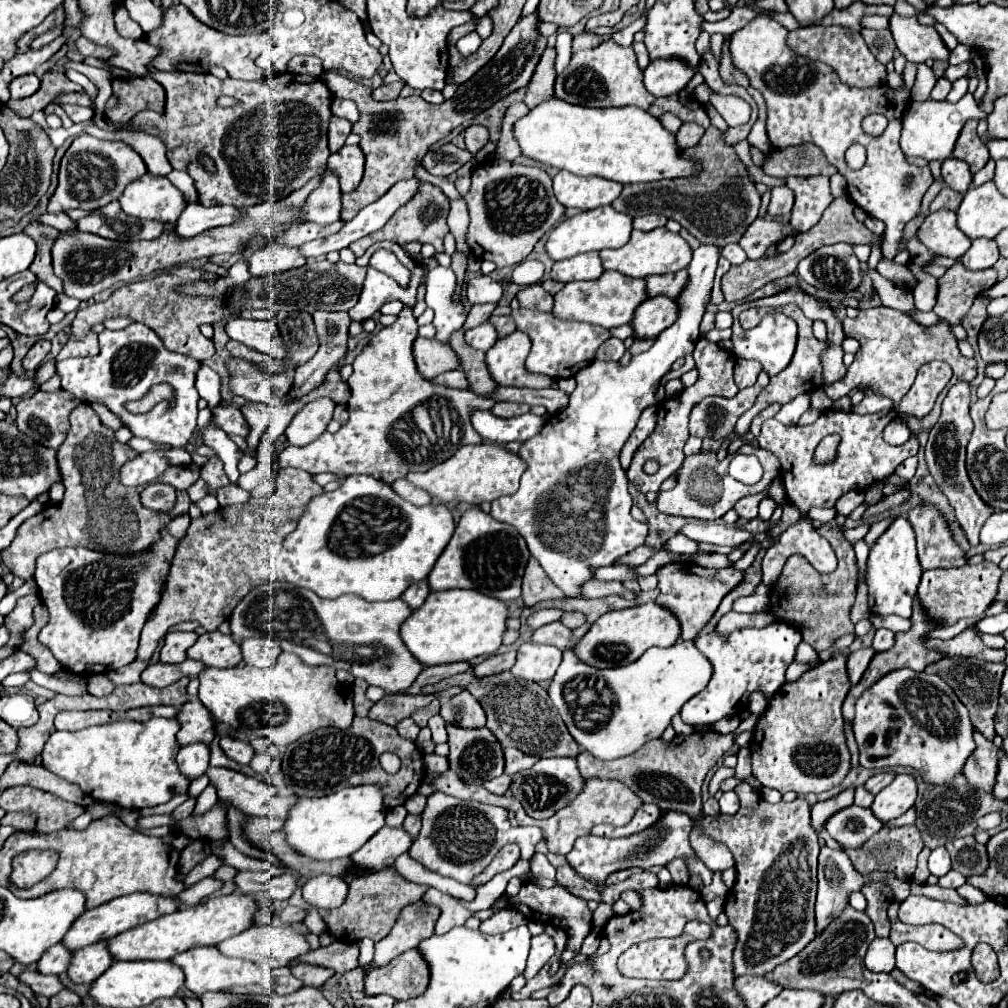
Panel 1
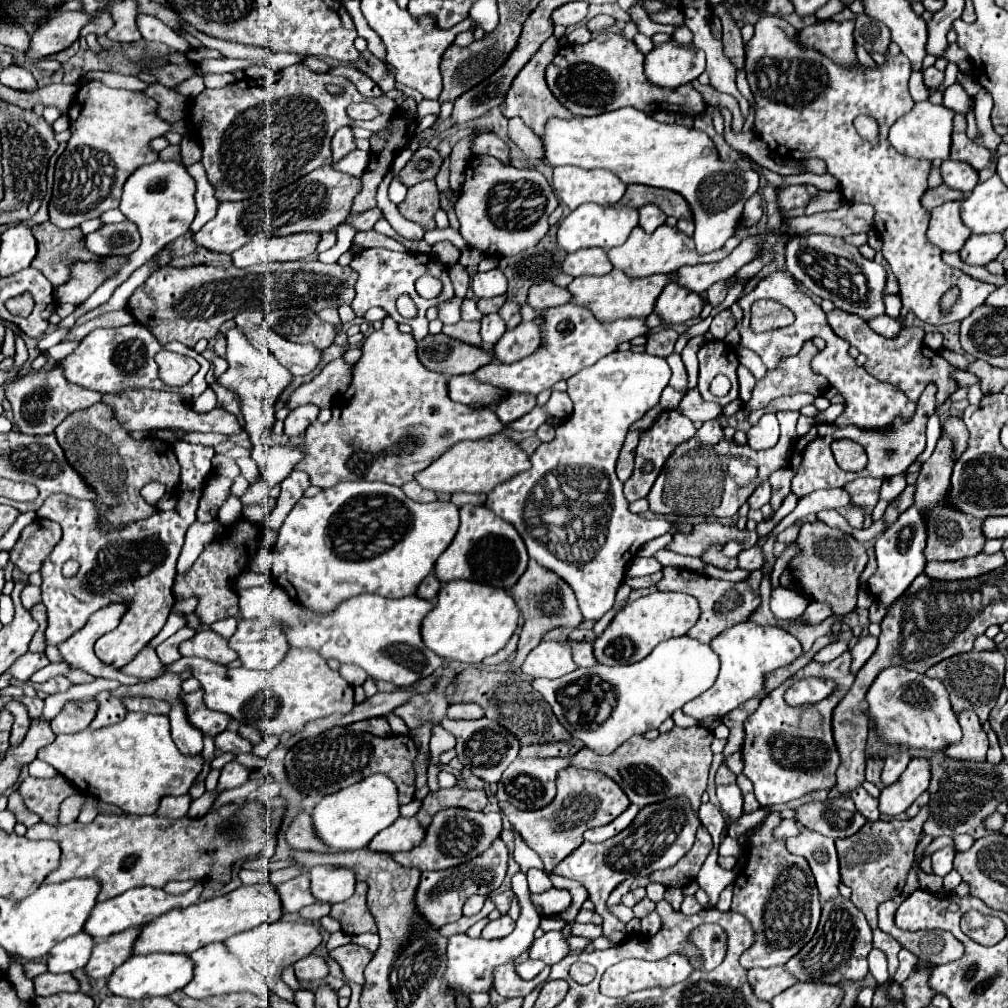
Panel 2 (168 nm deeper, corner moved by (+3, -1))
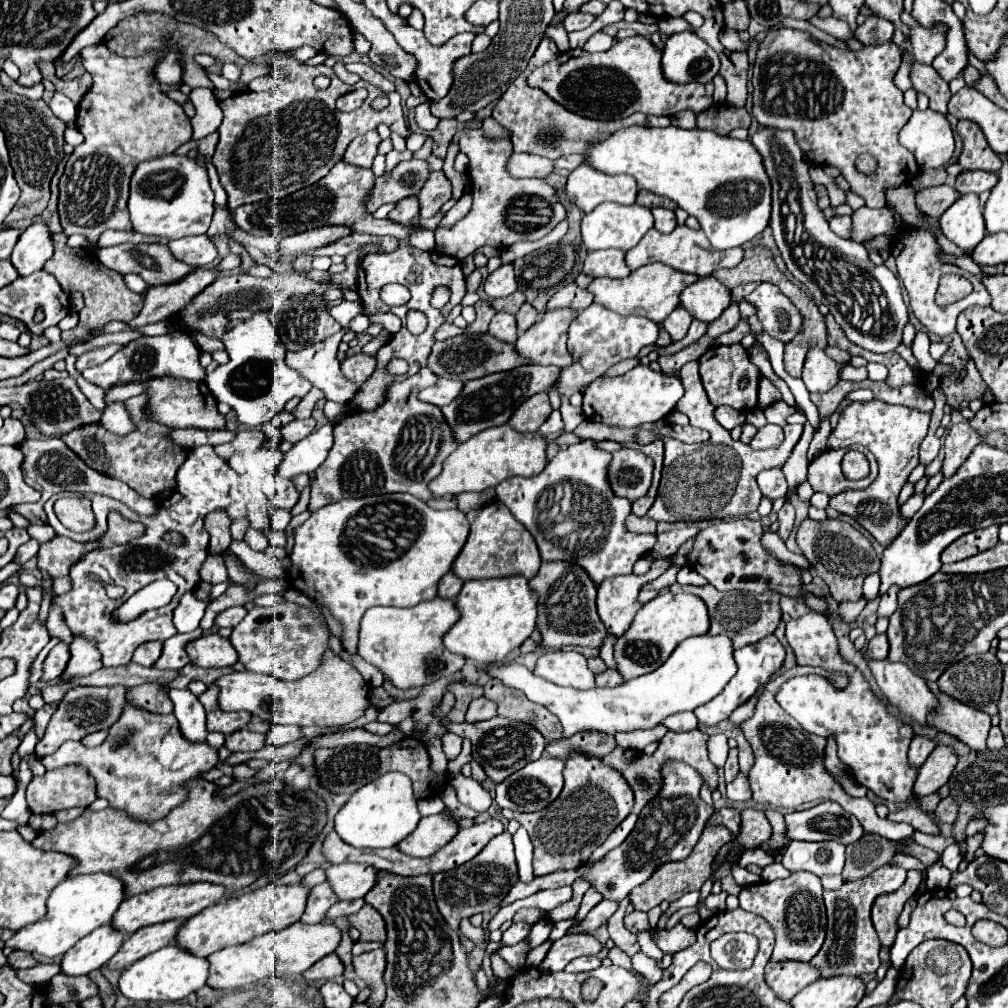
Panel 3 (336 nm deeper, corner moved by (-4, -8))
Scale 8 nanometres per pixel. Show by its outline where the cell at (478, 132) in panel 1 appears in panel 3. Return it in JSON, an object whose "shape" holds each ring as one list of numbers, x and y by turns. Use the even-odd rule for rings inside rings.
{"shape":[[512,154,512,160,508,162,508,170,512,176,520,178,540,178,544,180,554,172,554,162,540,156,528,156,528,154]]}

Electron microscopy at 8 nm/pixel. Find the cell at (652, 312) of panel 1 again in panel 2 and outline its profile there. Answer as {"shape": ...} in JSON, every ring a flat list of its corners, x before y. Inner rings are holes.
{"shape":[[669,283,661,295,657,297,655,305,653,305,653,313,661,319,661,325,677,325,677,323,685,323,693,317,697,317,703,309,703,299,701,295,689,291,689,289,681,289,673,283]]}

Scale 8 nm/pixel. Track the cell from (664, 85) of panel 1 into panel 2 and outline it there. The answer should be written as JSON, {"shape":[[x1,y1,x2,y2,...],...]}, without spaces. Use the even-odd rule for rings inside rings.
{"shape":[[657,45,645,57,645,75,657,87,681,87,705,71,705,55,693,45]]}

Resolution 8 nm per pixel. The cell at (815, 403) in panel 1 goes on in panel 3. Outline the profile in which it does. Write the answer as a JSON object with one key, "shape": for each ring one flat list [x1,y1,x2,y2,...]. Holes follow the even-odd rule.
{"shape":[[778,400,776,404,770,404,768,408,764,408,764,416,770,424,778,424,778,426,784,426,786,424,786,418,794,414,794,406,788,406,784,400]]}

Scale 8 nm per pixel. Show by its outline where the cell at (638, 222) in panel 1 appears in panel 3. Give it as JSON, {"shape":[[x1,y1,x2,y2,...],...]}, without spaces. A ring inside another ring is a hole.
{"shape":[[652,208,652,214,654,214,654,228,658,232,672,232,676,228,676,216,672,210,666,210,666,208]]}

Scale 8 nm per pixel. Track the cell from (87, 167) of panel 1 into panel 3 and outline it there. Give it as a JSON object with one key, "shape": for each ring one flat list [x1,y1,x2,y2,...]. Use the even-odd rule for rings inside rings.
{"shape":[[96,44,82,50,82,66,88,74,92,74,92,88,86,92,82,102,78,104,78,116,76,126,84,134,84,144,76,146,70,162,60,178,60,200,58,200,58,212,64,232,70,234,82,234,90,244,96,246,100,234,104,230,126,230,132,232,126,200,128,200,128,184,132,178,132,172,136,170,136,164,140,160,150,160,156,156,172,154,176,148,186,144,192,138,192,126,190,118,184,114,182,106,174,100,166,98,160,84,152,80,152,68,156,62,164,56,162,50,152,50,142,56,126,58,110,52,104,44]]}

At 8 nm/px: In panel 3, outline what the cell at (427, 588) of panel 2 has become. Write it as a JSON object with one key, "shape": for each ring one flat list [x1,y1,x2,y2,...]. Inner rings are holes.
{"shape":[[448,572,438,584,438,596,440,598,456,598,458,592,462,590,462,584,464,584,464,580,460,580,454,572]]}

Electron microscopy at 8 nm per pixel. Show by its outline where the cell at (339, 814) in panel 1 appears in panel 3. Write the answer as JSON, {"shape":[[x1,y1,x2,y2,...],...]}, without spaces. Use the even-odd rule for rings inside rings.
{"shape":[[388,772,364,784,340,808,334,820,336,834,356,848,388,848,396,846,418,826,420,812,412,792,412,780,402,772]]}

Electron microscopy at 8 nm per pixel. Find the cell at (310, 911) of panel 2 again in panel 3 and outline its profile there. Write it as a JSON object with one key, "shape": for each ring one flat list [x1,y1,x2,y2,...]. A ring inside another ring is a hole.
{"shape":[[358,898,358,900,344,900,344,902,338,902,334,904,330,910,328,910,328,918,336,918,336,916,350,916,350,914,356,914,362,906,364,906,364,898]]}

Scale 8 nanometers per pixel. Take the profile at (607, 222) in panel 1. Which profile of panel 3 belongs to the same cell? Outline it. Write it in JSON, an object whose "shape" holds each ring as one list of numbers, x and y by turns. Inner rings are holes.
{"shape":[[608,202,608,204,600,204,596,210,592,210,590,214,586,214,582,218,582,238,590,252,602,250,602,248,620,248,620,250,628,252,630,248,634,248,640,242,640,238,652,226,654,226,654,218,648,208,638,206,638,204,622,206,616,202]]}

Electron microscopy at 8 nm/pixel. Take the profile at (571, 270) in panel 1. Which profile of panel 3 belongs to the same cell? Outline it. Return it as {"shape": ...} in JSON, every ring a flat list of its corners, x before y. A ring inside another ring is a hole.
{"shape":[[594,250,586,256,584,272,588,276,608,276,608,278,626,278,630,268,624,262,624,252,620,250]]}

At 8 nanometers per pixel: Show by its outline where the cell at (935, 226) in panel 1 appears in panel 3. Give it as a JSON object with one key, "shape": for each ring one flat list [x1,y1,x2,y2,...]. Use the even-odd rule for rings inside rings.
{"shape":[[962,194,942,216,940,228,948,240,952,240,958,248,974,248,984,236,984,216,982,206,976,194]]}

